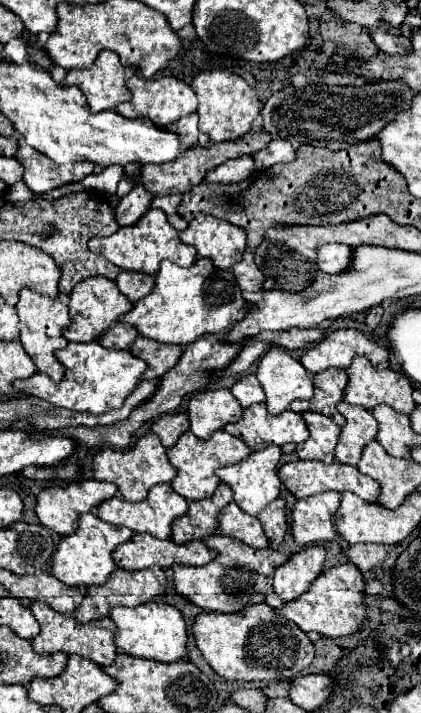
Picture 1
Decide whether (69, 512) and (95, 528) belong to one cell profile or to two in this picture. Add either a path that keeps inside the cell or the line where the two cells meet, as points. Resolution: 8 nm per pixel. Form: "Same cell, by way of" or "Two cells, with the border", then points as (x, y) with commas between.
Two cells, with the border (62, 536), (64, 536), (64, 534), (71, 534), (76, 531), (76, 526), (78, 526), (79, 517), (83, 513), (94, 512)

